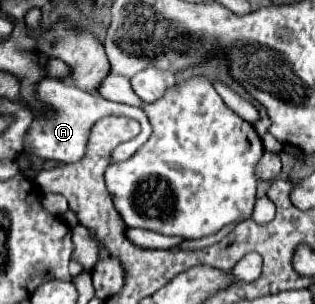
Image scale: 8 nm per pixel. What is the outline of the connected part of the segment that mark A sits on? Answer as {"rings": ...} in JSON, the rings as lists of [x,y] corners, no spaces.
{"rings":[[[45,77],[37,85],[37,97],[51,107],[51,115],[43,117],[43,119],[35,117],[31,129],[29,129],[27,137],[25,137],[25,149],[27,149],[29,155],[37,155],[41,159],[55,159],[55,161],[61,161],[61,163],[75,163],[75,161],[79,161],[85,155],[85,145],[87,145],[91,127],[99,119],[103,119],[107,115],[125,115],[125,117],[133,117],[133,119],[137,119],[141,123],[139,137],[121,143],[113,150],[111,154],[113,163],[129,159],[151,135],[151,123],[149,123],[149,119],[147,119],[143,109],[131,107],[131,105],[123,105],[123,103],[113,103],[113,101],[103,99],[99,95],[91,95],[91,93],[71,85],[71,83],[63,83],[59,79]]]}

